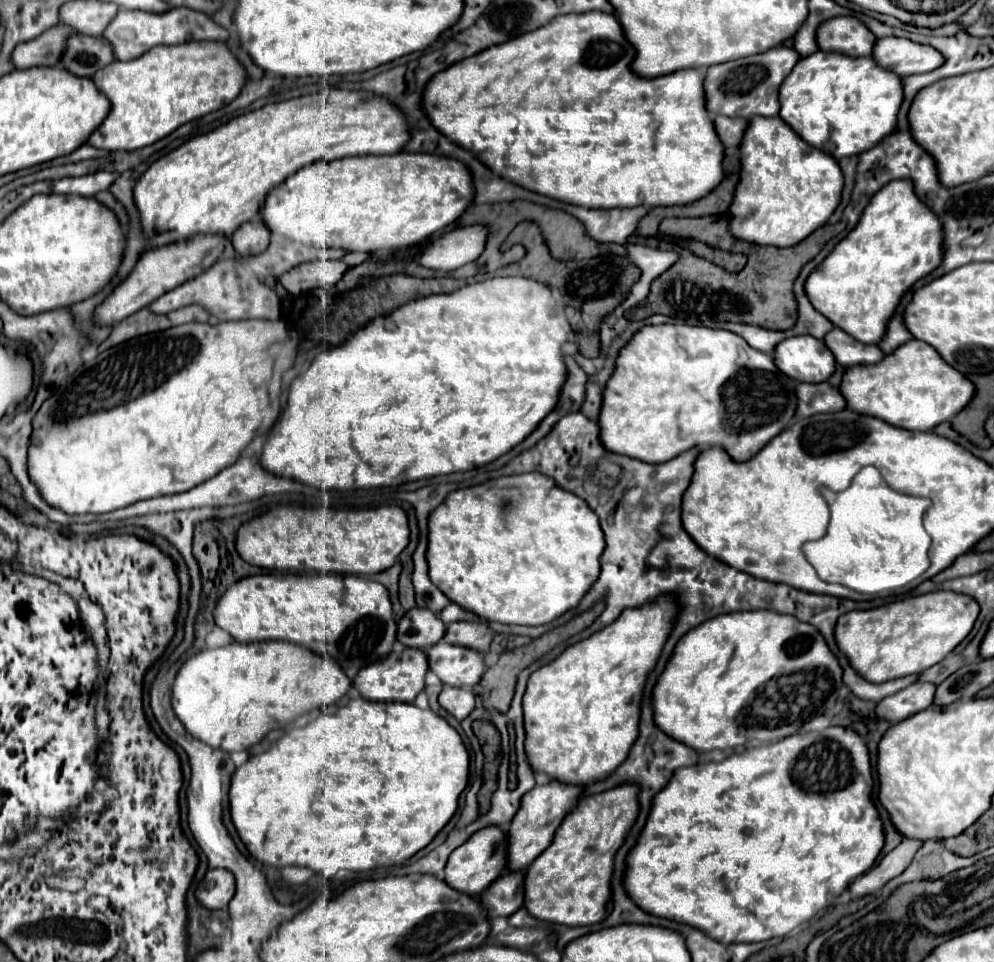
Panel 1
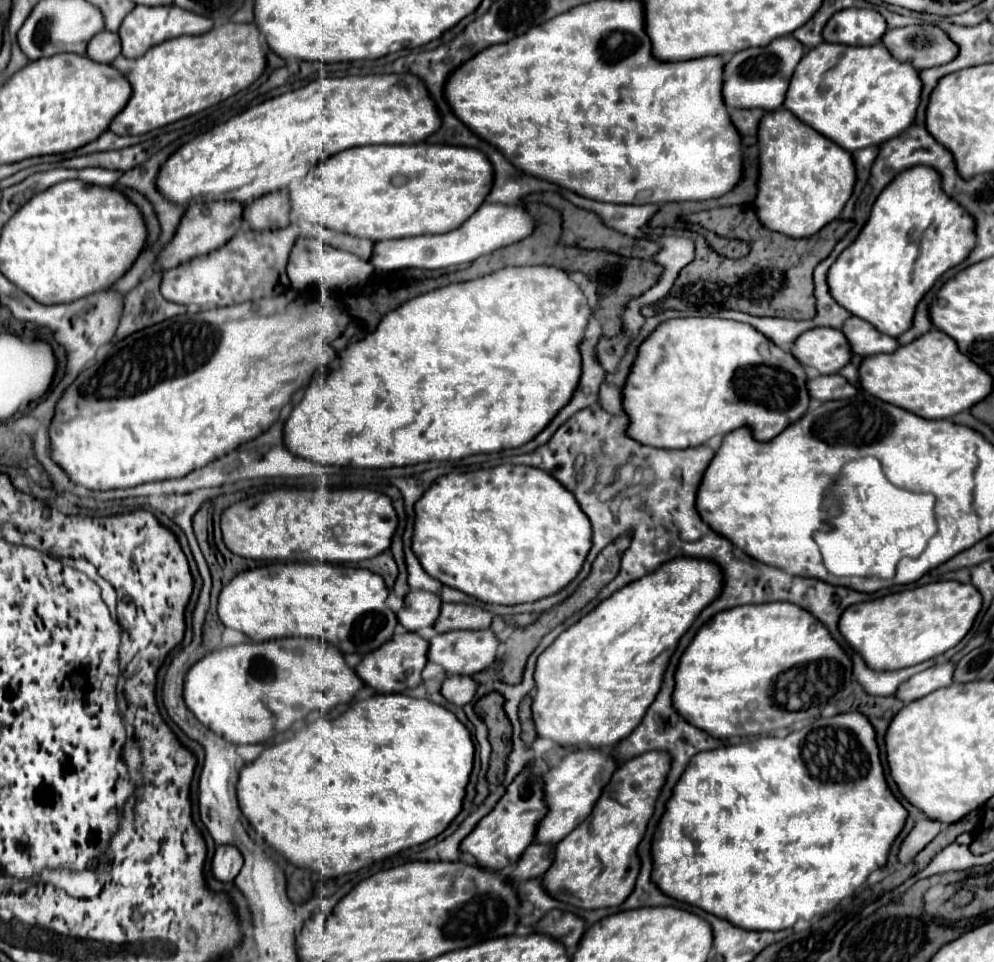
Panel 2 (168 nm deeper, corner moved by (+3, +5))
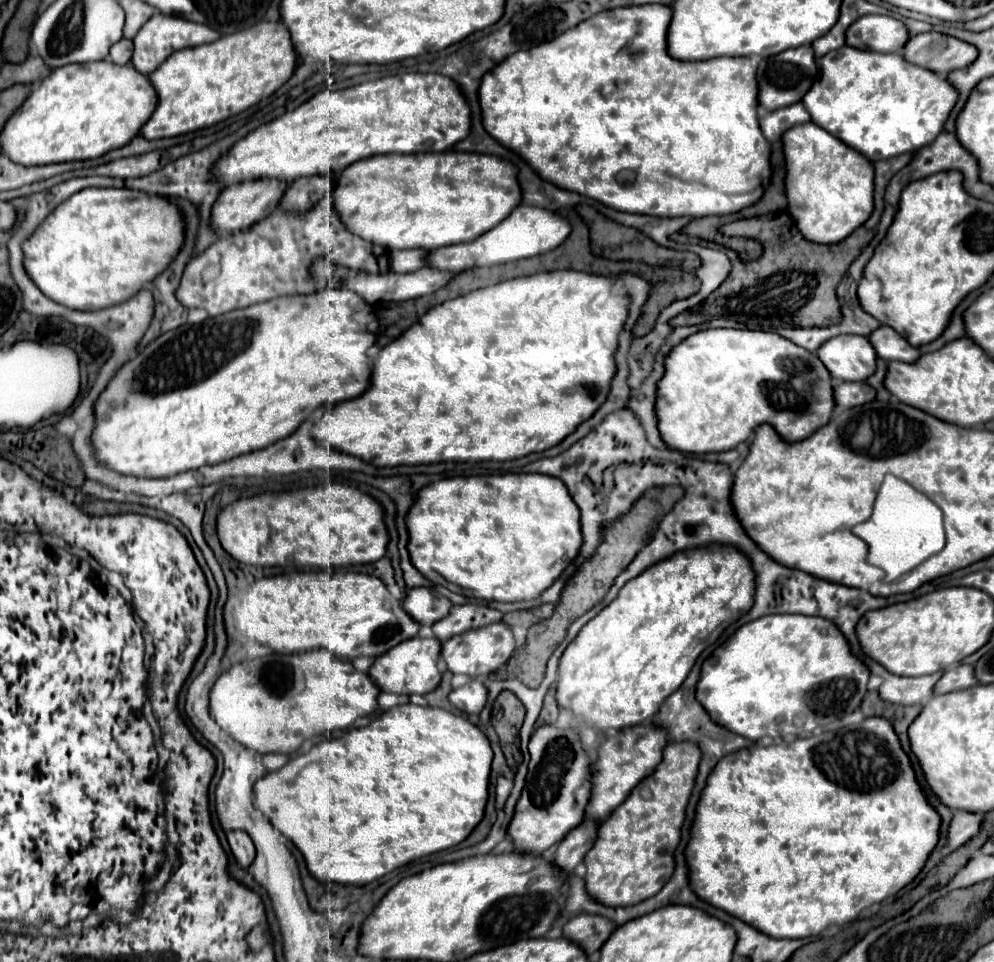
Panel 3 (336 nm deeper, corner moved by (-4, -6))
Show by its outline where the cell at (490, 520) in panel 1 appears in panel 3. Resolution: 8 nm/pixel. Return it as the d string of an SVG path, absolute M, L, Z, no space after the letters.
M545 474L457 476L417 492L405 516L413 566L433 584L497 602L537 598L581 548L579 508L565 484Z

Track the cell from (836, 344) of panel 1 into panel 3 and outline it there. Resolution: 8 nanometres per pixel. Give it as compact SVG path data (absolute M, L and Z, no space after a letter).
M881 326L877 328L871 336L869 336L871 344L875 346L879 358L883 360L901 360L901 362L917 362L921 356L921 350L911 346L909 342L905 342L905 338L901 334L897 334L893 328L889 326Z

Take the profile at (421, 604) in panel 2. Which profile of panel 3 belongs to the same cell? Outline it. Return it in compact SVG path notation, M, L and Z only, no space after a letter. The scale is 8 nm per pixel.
M419 586L419 588L409 588L405 592L405 598L403 598L403 608L423 626L431 626L435 624L437 620L445 618L449 614L449 608L451 608L451 602L433 592L431 588L425 588L425 586Z

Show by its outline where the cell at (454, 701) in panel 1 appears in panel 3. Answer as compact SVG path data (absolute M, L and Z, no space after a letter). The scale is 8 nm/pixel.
M453 675L453 692L449 700L467 714L479 714L487 702L487 688L479 678L467 679L460 675Z

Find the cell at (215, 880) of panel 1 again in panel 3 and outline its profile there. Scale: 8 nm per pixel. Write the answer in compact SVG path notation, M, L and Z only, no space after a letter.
M241 830L227 832L227 842L229 842L231 852L237 858L239 866L243 866L243 868L251 866L251 862L255 860L255 846L253 846L249 834L241 832Z

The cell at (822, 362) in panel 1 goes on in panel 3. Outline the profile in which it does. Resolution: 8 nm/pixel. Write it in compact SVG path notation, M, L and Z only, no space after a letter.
M841 334L831 338L817 354L833 378L847 382L867 380L875 372L879 358L869 338L859 334Z

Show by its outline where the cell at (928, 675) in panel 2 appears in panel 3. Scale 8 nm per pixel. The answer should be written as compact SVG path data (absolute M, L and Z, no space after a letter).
M959 664L943 674L943 678L935 684L933 694L947 694L963 688L971 688L977 684L977 678L973 676L973 666L969 664Z

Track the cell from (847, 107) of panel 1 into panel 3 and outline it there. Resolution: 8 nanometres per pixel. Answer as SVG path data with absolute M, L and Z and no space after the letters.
M843 46L819 58L819 76L803 96L813 122L841 138L871 162L915 152L931 144L945 128L945 122L959 98L957 88L945 76L915 66L901 52L883 54Z

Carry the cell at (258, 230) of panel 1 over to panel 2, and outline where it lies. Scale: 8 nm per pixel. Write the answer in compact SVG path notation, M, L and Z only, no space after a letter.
M282 191L260 197L258 201L244 207L244 219L248 227L254 231L282 229L288 225L288 215L290 215L290 205L288 197Z

